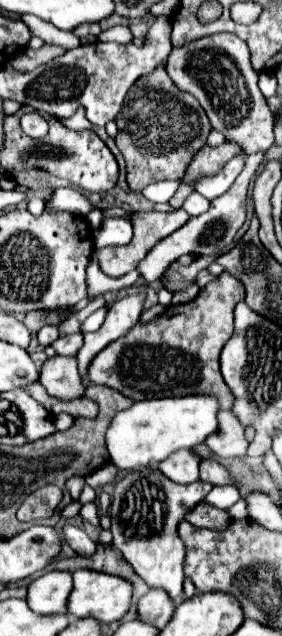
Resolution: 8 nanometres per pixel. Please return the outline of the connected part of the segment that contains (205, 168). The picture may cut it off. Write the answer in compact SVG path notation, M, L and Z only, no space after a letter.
M226 140L224 144L220 144L218 148L210 148L210 146L204 146L198 156L194 156L186 176L184 176L184 184L178 188L178 192L170 198L170 206L172 208L180 208L182 202L186 200L188 194L192 194L192 182L198 178L198 176L208 176L208 174L214 174L214 172L220 172L224 168L226 162L230 162L234 156L240 156L244 154L244 148L238 146L236 142L230 142Z

